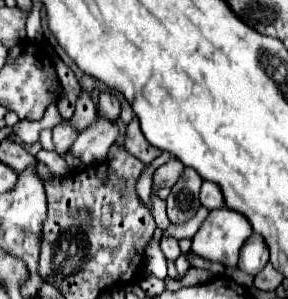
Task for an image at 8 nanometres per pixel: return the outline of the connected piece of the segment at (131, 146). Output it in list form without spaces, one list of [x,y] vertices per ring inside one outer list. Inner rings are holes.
[[[133,118],[133,120],[127,124],[125,150],[127,150],[129,154],[133,154],[135,158],[139,158],[141,162],[145,162],[145,164],[153,162],[153,160],[161,154],[161,150],[157,150],[155,146],[151,146],[151,144],[145,140],[145,136],[143,136],[143,132],[141,132],[141,128],[139,128],[139,120],[137,120],[137,118]]]

